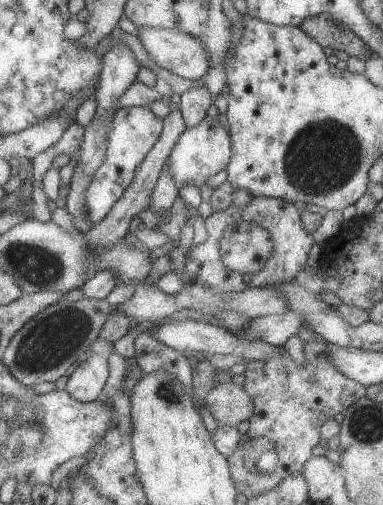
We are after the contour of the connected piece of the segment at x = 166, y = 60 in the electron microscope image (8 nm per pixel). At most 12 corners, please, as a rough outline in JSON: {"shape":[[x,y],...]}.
{"shape":[[139,28],[161,69],[203,81],[213,68],[202,39],[169,28]]}

